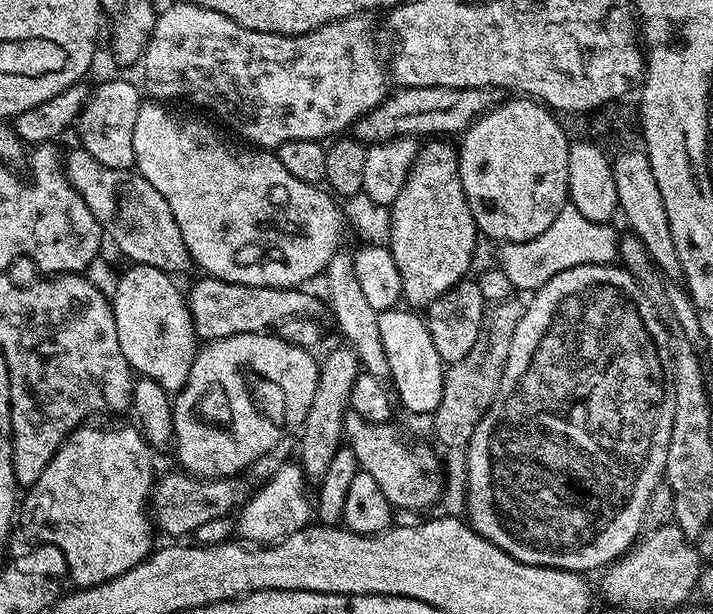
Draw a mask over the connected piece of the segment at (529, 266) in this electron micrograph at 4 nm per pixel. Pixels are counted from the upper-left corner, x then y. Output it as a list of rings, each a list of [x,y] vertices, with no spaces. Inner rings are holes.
[[[569,202],[564,209],[538,234],[538,238],[530,238],[526,242],[503,242],[496,252],[495,263],[512,283],[513,289],[535,293],[537,288],[550,282],[554,274],[562,274],[562,270],[570,270],[574,266],[587,264],[612,264],[617,259],[619,250],[618,232],[612,229],[611,223],[590,221],[580,214]]]

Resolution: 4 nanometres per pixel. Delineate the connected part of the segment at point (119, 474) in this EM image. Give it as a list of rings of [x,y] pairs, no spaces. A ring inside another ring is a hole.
[[[120,424],[117,428],[88,428],[89,426],[81,426],[73,430],[73,432],[64,437],[60,441],[60,447],[53,452],[48,465],[44,467],[48,471],[48,490],[54,492],[52,498],[56,502],[50,502],[50,516],[54,526],[48,530],[48,536],[43,543],[58,546],[58,550],[62,550],[62,554],[66,558],[66,566],[68,567],[67,575],[72,576],[72,580],[77,589],[93,588],[99,584],[105,584],[107,580],[118,578],[122,574],[126,574],[126,570],[130,570],[134,566],[143,564],[145,558],[153,551],[152,532],[154,533],[154,521],[150,515],[150,497],[154,485],[154,475],[152,476],[152,455],[154,449],[148,441],[145,440],[144,433],[139,427],[127,428],[126,425]]]

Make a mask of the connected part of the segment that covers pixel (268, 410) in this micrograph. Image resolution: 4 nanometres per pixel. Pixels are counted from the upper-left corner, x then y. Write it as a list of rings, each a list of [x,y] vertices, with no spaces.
[[[261,331],[218,337],[216,340],[207,341],[197,351],[194,362],[190,366],[190,378],[186,378],[186,386],[182,386],[182,390],[175,393],[174,399],[171,401],[174,449],[176,448],[176,456],[180,459],[179,467],[184,472],[201,478],[235,477],[237,474],[248,470],[256,459],[262,457],[262,454],[273,448],[274,443],[286,434],[286,430],[299,429],[300,425],[304,423],[306,410],[310,410],[310,402],[314,402],[314,390],[318,386],[320,365],[317,357],[312,357],[313,353],[309,349],[292,345],[290,342],[280,339],[276,334],[268,335]]]

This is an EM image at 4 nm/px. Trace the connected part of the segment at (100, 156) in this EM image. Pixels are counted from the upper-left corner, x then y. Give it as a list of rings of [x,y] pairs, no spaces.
[[[104,80],[91,89],[87,103],[76,123],[81,147],[103,166],[115,170],[131,169],[136,162],[134,154],[134,122],[138,122],[138,110],[142,103],[141,89],[128,80]]]

